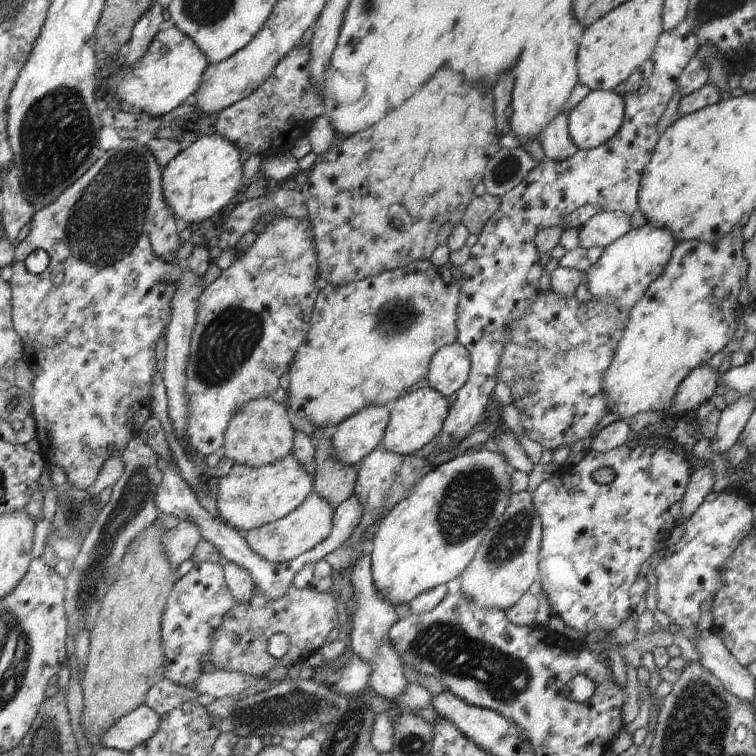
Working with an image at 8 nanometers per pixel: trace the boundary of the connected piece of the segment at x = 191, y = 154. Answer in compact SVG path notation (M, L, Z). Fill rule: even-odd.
M218 134L205 135L192 143L186 150L173 158L162 170L162 192L165 203L172 209L176 218L186 220L193 227L214 216L221 214L223 207L230 203L230 199L236 195L241 188L242 162L240 162L240 150L228 139Z

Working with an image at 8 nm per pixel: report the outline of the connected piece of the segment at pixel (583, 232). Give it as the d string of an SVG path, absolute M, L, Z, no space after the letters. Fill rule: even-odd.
M620 211L596 213L579 228L579 246L606 248L631 229L630 216Z

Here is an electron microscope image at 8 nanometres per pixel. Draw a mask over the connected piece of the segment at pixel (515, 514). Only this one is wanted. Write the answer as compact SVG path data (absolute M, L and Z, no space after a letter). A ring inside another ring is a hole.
M528 491L511 494L504 514L496 520L492 530L482 539L472 562L460 573L461 591L466 600L479 604L481 607L508 610L529 591L534 582L539 582L539 562L542 540L542 525L538 512L534 508L532 495Z

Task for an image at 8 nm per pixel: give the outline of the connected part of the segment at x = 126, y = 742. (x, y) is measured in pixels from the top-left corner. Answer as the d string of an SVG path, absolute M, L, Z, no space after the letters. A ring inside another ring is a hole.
M145 704L135 708L104 734L103 747L130 752L146 742L159 727L160 715Z

